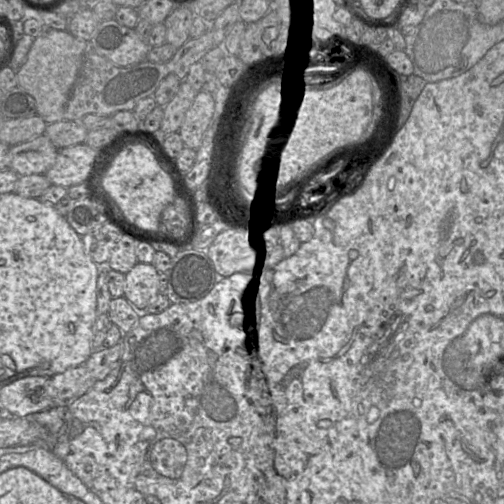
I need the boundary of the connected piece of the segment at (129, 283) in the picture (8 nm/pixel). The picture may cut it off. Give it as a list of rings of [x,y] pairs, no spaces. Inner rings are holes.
[[[137,263],[125,274],[125,297],[138,311],[145,312],[162,290],[162,275],[152,264]]]

